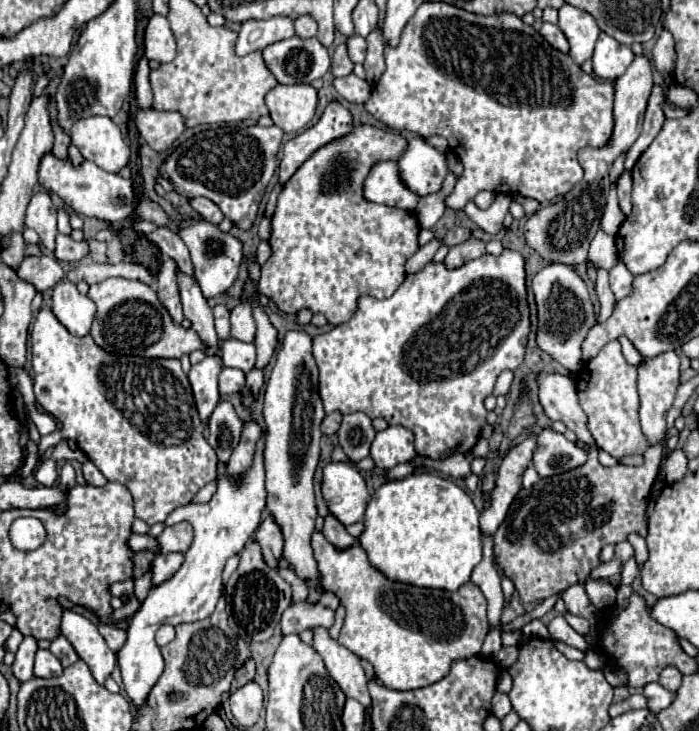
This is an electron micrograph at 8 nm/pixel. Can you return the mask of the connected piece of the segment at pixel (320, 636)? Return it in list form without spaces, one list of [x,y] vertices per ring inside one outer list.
[[[311,627],[313,631],[313,649],[323,657],[327,673],[333,677],[333,681],[341,687],[341,691],[357,699],[361,705],[369,707],[371,697],[367,691],[367,677],[361,667],[361,659],[341,647],[335,639],[327,637],[329,631],[325,627]]]

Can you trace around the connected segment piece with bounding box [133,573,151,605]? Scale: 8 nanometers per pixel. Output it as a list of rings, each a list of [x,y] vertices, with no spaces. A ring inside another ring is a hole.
[[[151,573],[143,575],[143,581],[135,583],[135,587],[133,587],[133,593],[135,593],[135,599],[139,601],[139,605],[141,605],[141,603],[143,603],[143,599],[147,597],[149,589],[151,589]]]

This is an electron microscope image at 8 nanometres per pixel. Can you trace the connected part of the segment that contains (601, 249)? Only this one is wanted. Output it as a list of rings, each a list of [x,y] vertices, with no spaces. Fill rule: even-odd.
[[[597,231],[591,247],[589,247],[589,257],[603,269],[611,269],[619,259],[617,259],[617,247],[615,247],[615,239],[611,235],[607,235],[605,231]]]

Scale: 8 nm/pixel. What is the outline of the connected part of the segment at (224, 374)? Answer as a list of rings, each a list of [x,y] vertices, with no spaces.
[[[225,367],[225,369],[219,373],[219,393],[221,393],[221,395],[231,395],[231,393],[241,391],[243,383],[245,383],[245,373],[239,371],[239,369],[229,369],[229,367]]]

